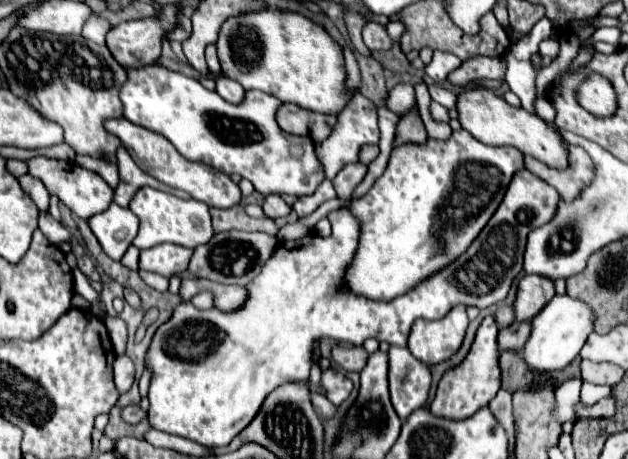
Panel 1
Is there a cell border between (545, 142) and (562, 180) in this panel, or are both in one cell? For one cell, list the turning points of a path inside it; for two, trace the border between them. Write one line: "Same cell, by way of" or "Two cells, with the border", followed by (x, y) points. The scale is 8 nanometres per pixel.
Two cells, with the border (523, 156), (533, 157), (544, 163), (544, 165), (548, 165), (548, 167), (564, 170), (569, 165), (567, 144)

